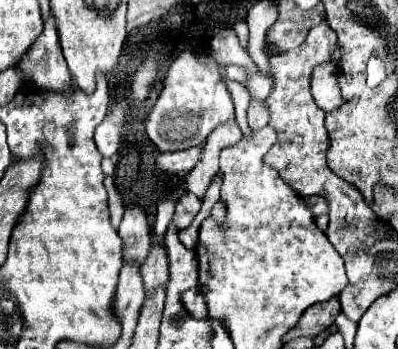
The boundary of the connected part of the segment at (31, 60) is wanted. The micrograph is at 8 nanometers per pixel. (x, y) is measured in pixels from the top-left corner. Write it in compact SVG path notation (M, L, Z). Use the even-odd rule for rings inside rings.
M53 16L43 22L43 32L35 38L35 44L27 48L27 52L21 56L17 68L23 70L25 78L39 88L63 94L69 94L73 90L71 74L61 54L59 34Z

